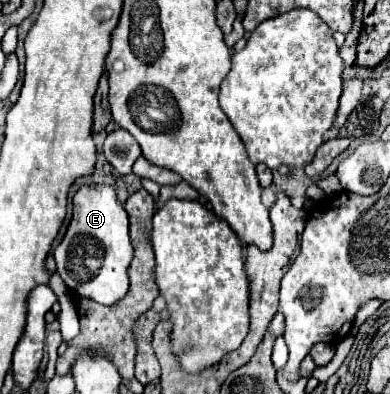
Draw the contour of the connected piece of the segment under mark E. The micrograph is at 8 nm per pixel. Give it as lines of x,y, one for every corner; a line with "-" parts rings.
110,183
82,185
72,199
72,219
64,239
54,249
56,269
66,287
82,297
92,297
102,305
112,305
128,291
128,265
132,261
132,243
128,237
128,215
116,199

